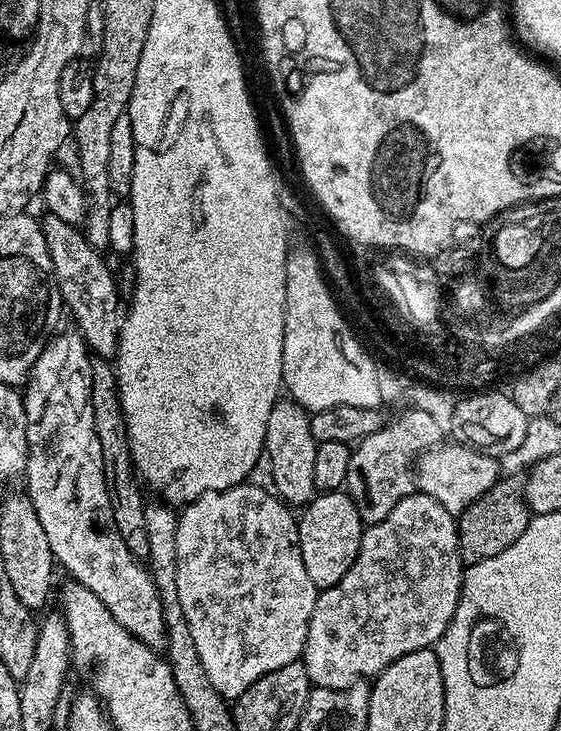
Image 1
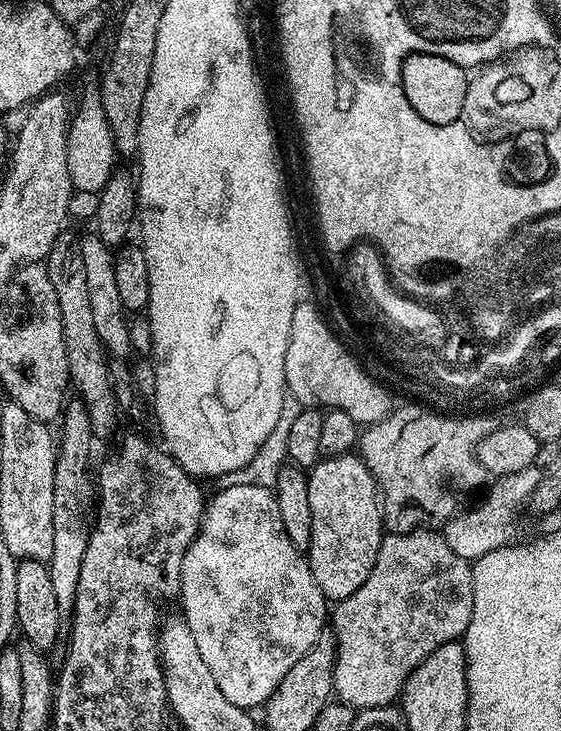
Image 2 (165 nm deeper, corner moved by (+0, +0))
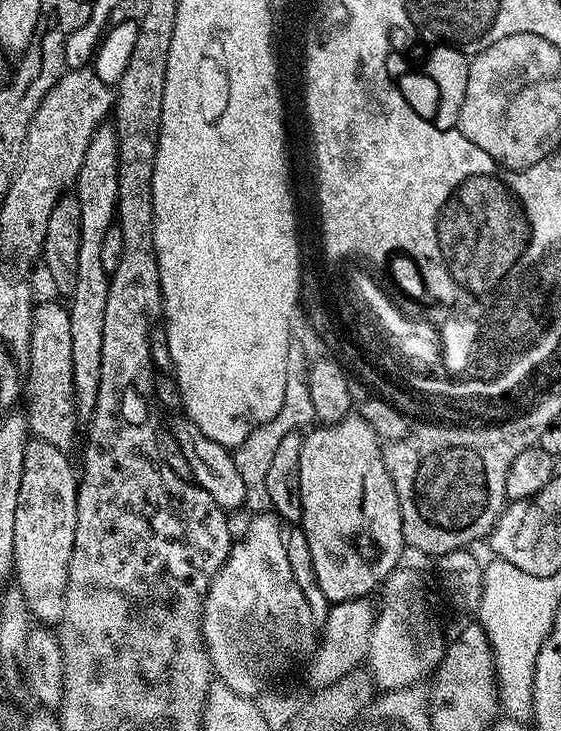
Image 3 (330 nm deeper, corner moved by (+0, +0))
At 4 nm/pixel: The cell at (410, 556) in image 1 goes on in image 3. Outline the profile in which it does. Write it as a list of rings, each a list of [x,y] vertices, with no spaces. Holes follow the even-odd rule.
[[[397,566],[379,589],[380,604],[378,600],[368,646],[367,671],[371,672],[377,689],[384,692],[411,688],[419,685],[423,676],[431,677],[440,665],[446,647],[444,632],[428,609],[428,596],[419,574],[404,567]]]

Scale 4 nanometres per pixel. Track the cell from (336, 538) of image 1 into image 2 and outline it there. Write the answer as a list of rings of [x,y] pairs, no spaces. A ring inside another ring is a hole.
[[[356,454],[321,459],[307,473],[307,478],[313,536],[306,559],[325,601],[339,602],[350,598],[370,578],[386,535],[376,480]]]

